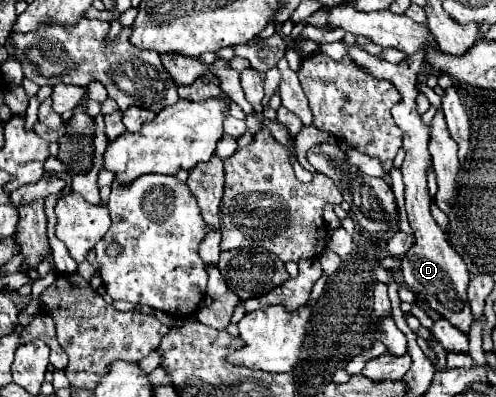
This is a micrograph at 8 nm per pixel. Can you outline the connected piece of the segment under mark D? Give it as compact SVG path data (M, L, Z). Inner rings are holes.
M353 45L349 47L349 55L355 63L367 67L371 71L373 77L377 79L387 79L391 81L399 93L403 95L401 103L393 107L393 119L399 125L399 129L403 131L403 149L405 149L405 161L401 165L403 171L403 181L405 181L405 209L407 209L407 217L409 217L409 225L413 229L415 235L415 245L405 253L403 257L403 281L407 283L409 289L415 289L419 295L423 295L423 299L443 315L443 319L447 319L453 327L457 327L463 333L471 331L471 325L475 321L471 307L469 307L469 299L467 299L467 285L469 285L469 271L465 261L461 259L461 255L451 249L447 235L439 229L439 225L435 223L435 219L429 213L429 193L427 193L427 169L431 165L431 155L429 155L429 125L425 125L421 121L421 115L415 109L415 99L417 99L417 73L421 69L421 65L425 61L423 49L417 51L417 55L408 55L405 63L401 65L393 65L387 63L383 59L379 59L379 55L369 55L363 47Z

